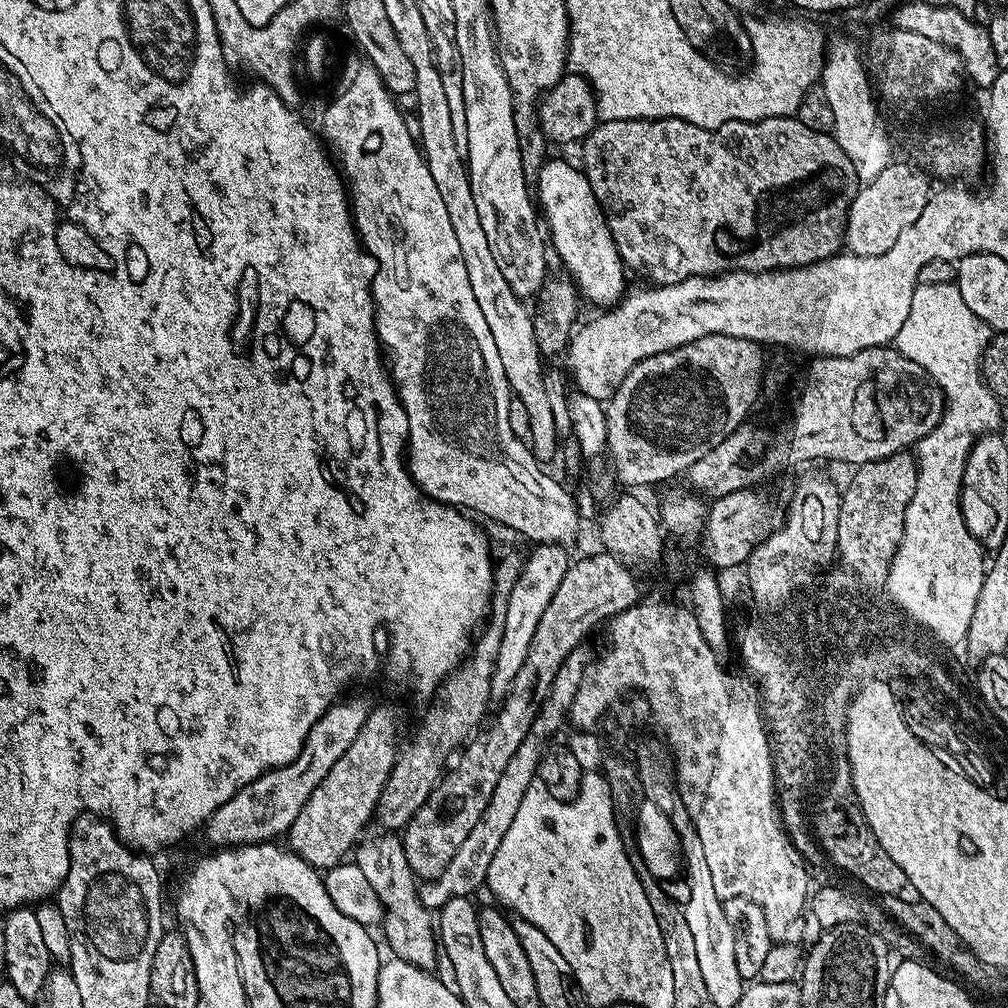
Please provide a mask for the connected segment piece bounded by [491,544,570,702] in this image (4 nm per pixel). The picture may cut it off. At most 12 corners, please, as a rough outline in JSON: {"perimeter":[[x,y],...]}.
{"perimeter":[[536,544],[514,583],[492,676],[503,701],[570,563]]}

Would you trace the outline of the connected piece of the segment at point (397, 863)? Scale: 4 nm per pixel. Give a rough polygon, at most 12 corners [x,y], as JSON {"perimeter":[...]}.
{"perimeter":[[396,834],[365,835],[354,862],[381,900],[397,960],[435,969],[438,933]]}

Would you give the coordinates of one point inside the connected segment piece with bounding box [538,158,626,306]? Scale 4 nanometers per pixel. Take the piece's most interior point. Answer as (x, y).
(580, 235)

